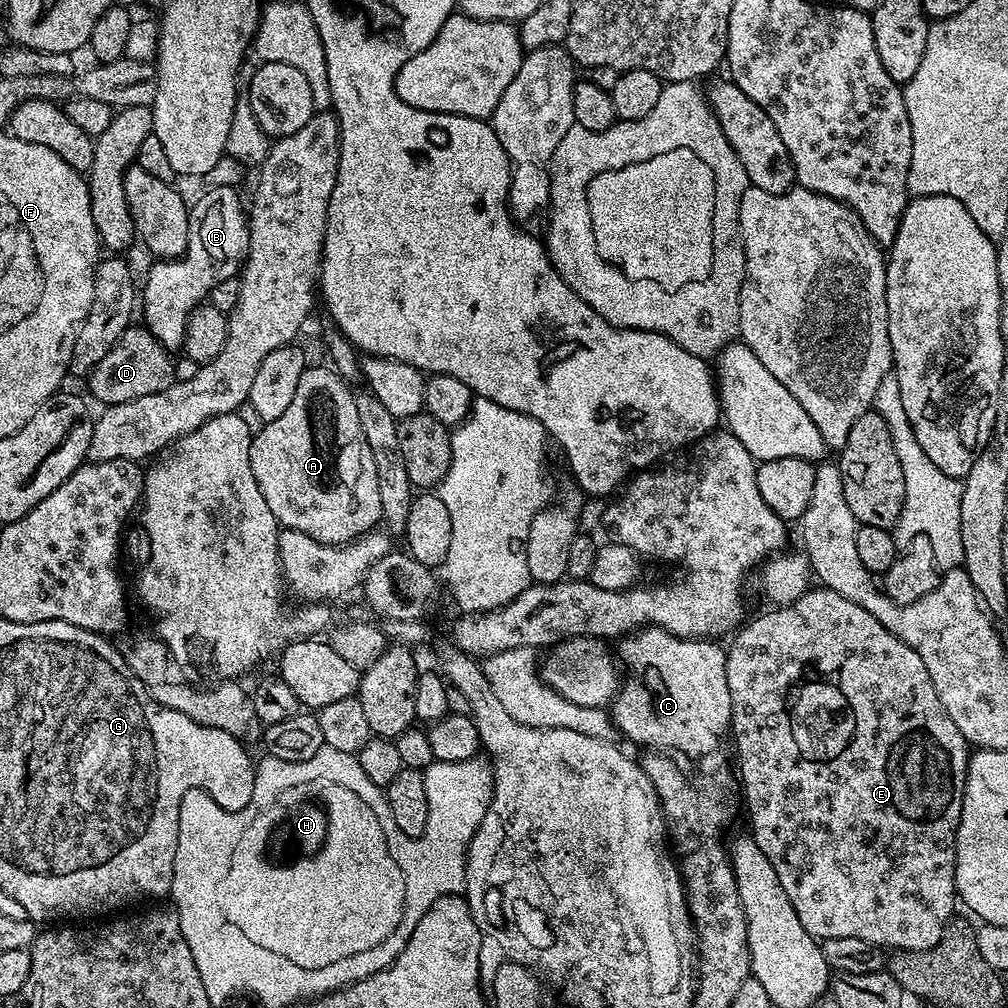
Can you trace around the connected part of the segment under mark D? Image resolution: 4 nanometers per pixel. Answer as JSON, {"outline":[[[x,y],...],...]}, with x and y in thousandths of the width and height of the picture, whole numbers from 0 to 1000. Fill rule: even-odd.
{"outline":[[[129,323],[123,328],[121,335],[117,335],[117,339],[111,344],[109,351],[105,351],[105,355],[101,355],[101,359],[97,359],[94,367],[86,370],[87,385],[91,388],[92,393],[90,396],[92,398],[94,398],[93,396],[100,397],[100,402],[106,403],[129,399],[133,395],[145,395],[145,391],[157,391],[157,387],[165,387],[170,381],[175,380],[174,362],[175,357],[172,350],[168,346],[162,345],[157,339],[157,335],[153,335],[153,331],[149,331],[142,323]]]}

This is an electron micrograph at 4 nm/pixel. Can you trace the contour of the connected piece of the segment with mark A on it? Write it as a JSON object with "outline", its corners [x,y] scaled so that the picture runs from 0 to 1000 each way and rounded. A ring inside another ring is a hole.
{"outline":[[[303,364],[296,387],[288,403],[277,415],[265,418],[259,429],[250,434],[248,442],[248,466],[252,466],[252,478],[268,502],[274,519],[279,524],[300,526],[320,540],[345,540],[370,527],[378,519],[381,507],[375,490],[375,469],[371,466],[371,453],[367,450],[367,438],[359,431],[359,419],[355,415],[355,403],[348,385],[338,377],[328,364]]]}

